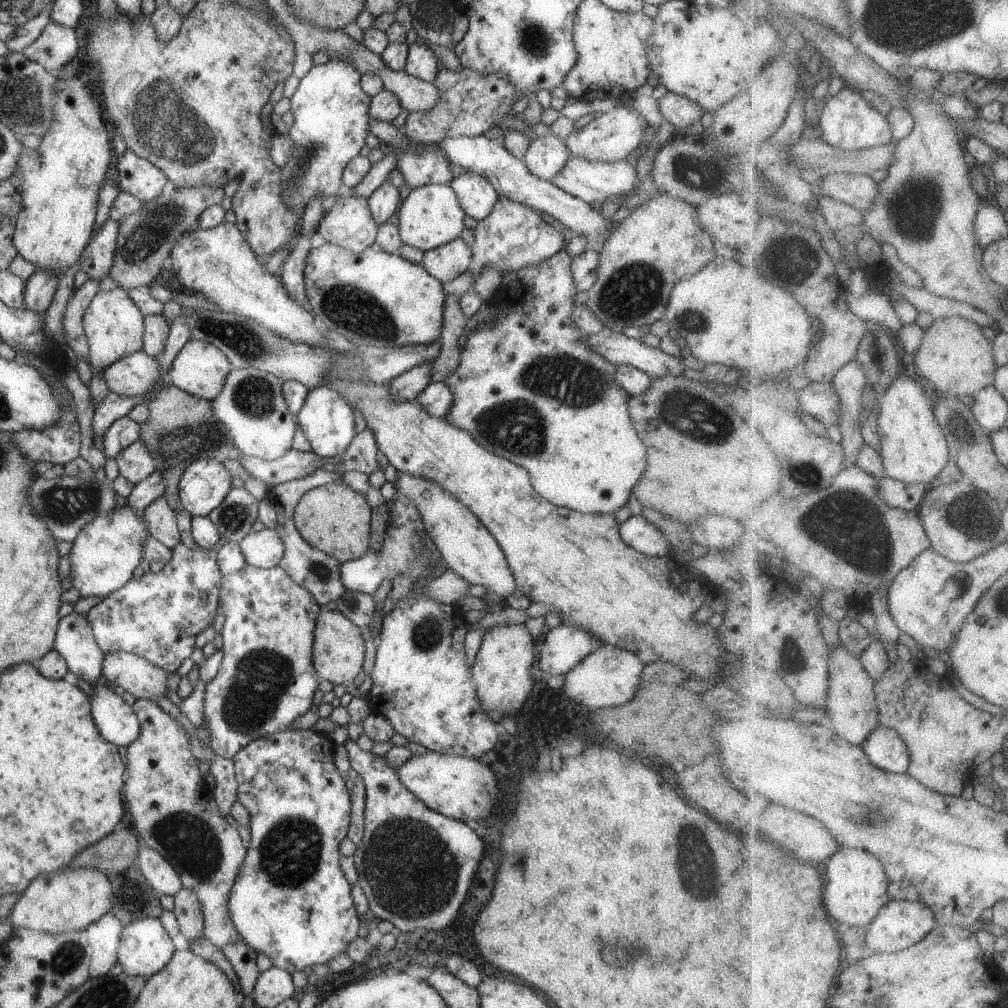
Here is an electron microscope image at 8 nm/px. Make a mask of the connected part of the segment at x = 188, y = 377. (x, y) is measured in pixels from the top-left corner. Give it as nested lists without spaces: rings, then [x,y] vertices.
[[[191,339],[176,356],[175,362],[167,373],[167,382],[191,396],[214,401],[214,398],[222,391],[225,379],[232,370],[231,363],[216,346],[197,339]]]

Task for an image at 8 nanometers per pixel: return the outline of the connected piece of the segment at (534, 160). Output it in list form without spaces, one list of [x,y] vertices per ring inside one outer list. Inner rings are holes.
[[[550,133],[532,141],[522,160],[537,178],[554,181],[570,158],[571,153],[564,140]]]

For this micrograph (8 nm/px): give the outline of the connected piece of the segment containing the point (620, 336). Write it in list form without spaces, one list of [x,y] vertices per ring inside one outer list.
[[[608,327],[588,336],[585,344],[591,352],[602,356],[612,365],[636,368],[652,379],[667,375],[679,376],[686,368],[682,357],[669,356],[660,348],[650,348],[640,340],[628,338],[624,333]]]

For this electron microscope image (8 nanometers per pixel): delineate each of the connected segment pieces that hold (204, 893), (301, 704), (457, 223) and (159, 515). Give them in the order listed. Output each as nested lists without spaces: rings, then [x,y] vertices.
[[[136,699],[132,706],[141,725],[139,740],[127,747],[128,766],[124,772],[124,798],[132,819],[132,829],[139,836],[143,846],[152,848],[161,855],[178,874],[183,889],[196,894],[201,903],[204,920],[204,937],[216,946],[232,964],[241,987],[241,997],[252,997],[260,977],[257,966],[257,953],[253,952],[236,933],[229,918],[227,908],[229,895],[236,881],[236,876],[244,863],[248,848],[244,846],[238,830],[219,812],[214,801],[213,792],[200,774],[199,761],[192,755],[191,737],[185,728],[166,712],[163,712],[156,701]]]
[[[248,564],[239,572],[223,575],[221,577],[221,586],[217,593],[217,601],[222,602],[222,612],[226,617],[221,633],[222,640],[224,641],[222,648],[220,648],[223,660],[221,661],[216,679],[213,679],[206,686],[204,721],[202,725],[210,732],[211,740],[209,744],[214,754],[224,759],[232,759],[240,749],[247,746],[250,742],[273,734],[274,732],[288,729],[291,722],[310,710],[319,682],[317,673],[314,671],[312,652],[315,629],[319,613],[321,612],[321,606],[316,603],[316,600],[310,593],[296,584],[279,566],[273,567],[272,569],[258,569]]]
[[[433,183],[413,189],[406,199],[401,200],[396,214],[402,244],[418,248],[424,253],[461,237],[465,228],[465,213],[460,207],[458,196],[449,185]]]
[[[164,496],[158,498],[142,516],[146,533],[168,549],[174,549],[181,542],[175,512]]]

